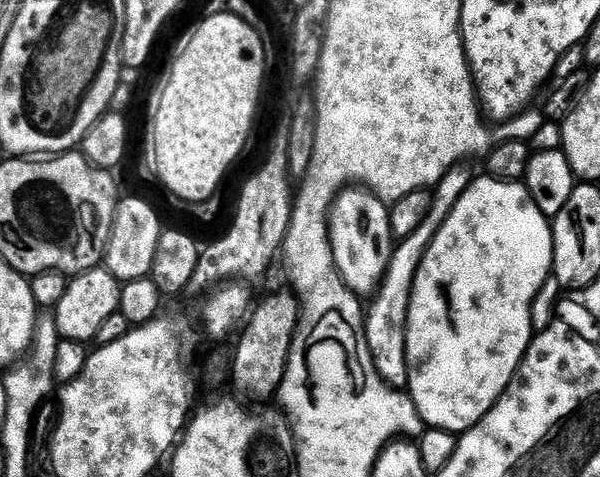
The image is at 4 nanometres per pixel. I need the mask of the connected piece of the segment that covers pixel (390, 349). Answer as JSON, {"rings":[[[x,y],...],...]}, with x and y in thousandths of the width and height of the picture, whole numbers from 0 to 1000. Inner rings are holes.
{"rings":[[[760,352],[748,358],[722,392],[715,453],[708,453],[708,461],[702,461],[697,478],[653,522],[648,562],[638,574],[638,591],[617,627],[618,642],[615,633],[608,650],[608,704],[615,721],[615,738],[622,746],[622,763],[632,786],[662,818],[677,820],[682,797],[678,665],[682,662],[682,637],[695,562],[702,562],[702,545],[708,537],[715,512],[722,512],[722,495],[728,495],[728,486],[735,486],[735,470],[742,470],[742,461],[748,461],[748,444],[755,444],[755,436],[762,436],[762,419],[768,419],[768,411],[775,411],[775,403],[785,392],[788,365],[772,354]]]}

